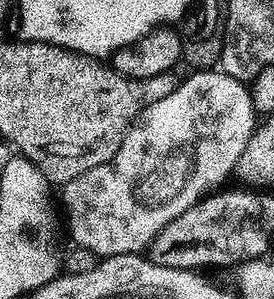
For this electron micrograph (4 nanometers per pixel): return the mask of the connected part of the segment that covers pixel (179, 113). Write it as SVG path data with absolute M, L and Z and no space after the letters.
M195 69L190 74L184 83L183 80L176 82L168 95L147 104L135 116L117 153L108 163L97 165L97 169L89 169L89 173L81 173L81 177L73 177L73 181L62 184L61 207L74 246L85 247L100 257L146 252L153 237L165 229L169 221L181 217L185 209L218 188L238 166L239 157L257 126L257 112L251 104L248 84L221 69Z

